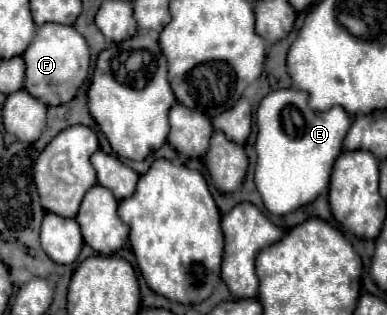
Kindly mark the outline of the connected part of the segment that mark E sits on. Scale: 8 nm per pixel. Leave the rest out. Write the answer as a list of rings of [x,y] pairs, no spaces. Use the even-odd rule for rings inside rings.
[[[282,88],[266,94],[256,112],[256,170],[254,182],[270,214],[290,214],[316,200],[330,182],[336,156],[350,128],[350,114],[340,106],[316,112],[308,106],[308,94],[296,88]]]

